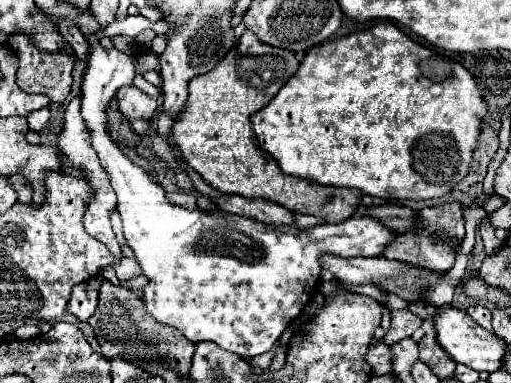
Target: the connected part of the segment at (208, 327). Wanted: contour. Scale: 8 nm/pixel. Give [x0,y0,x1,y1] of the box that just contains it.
[81,34,397,358]

